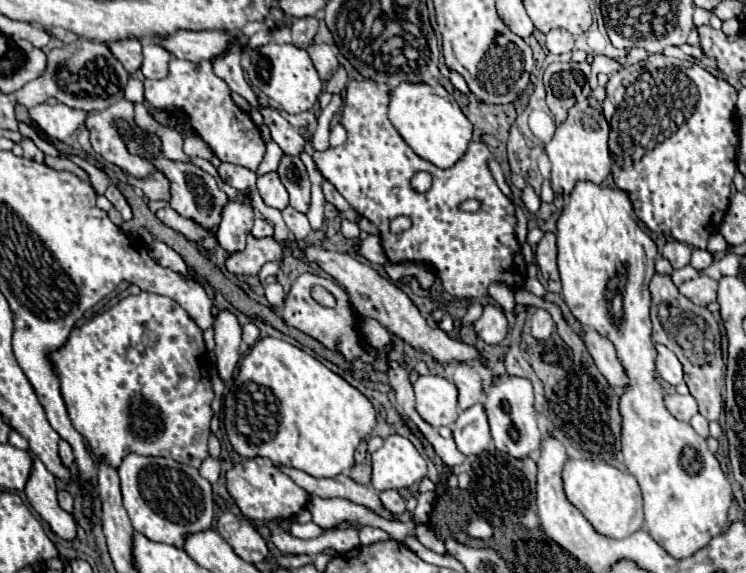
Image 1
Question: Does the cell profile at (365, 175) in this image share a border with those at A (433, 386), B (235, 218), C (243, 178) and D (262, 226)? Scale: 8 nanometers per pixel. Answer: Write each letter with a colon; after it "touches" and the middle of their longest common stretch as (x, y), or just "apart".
A: apart
B: apart
C: apart
D: apart

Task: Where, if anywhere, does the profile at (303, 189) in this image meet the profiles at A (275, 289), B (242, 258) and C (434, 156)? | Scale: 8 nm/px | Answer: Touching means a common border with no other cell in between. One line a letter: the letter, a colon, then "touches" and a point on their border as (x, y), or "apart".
A: apart
B: apart
C: apart

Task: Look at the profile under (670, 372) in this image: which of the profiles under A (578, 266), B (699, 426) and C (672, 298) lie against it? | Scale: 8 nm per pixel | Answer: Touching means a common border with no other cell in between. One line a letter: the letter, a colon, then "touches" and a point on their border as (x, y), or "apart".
A: touches (656, 355)
B: apart
C: touches (674, 355)

